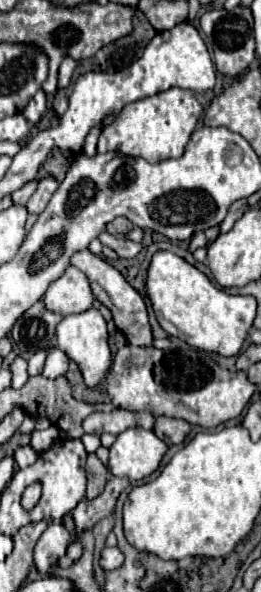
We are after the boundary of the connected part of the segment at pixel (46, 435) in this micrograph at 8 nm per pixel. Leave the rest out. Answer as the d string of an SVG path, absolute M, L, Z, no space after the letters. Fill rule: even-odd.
M54 425L48 427L48 429L44 429L44 431L34 429L32 435L30 435L30 447L32 447L36 453L42 453L42 451L50 449L52 443L54 443L58 437L60 437L60 431L58 431Z

